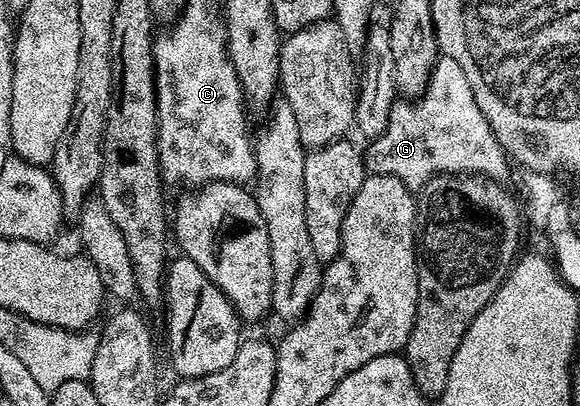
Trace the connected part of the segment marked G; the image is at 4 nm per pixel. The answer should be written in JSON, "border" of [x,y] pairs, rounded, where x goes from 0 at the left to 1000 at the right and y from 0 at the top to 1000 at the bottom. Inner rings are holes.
{"border":[[[769,135],[752,148],[734,232],[714,254],[702,244],[683,246],[679,264],[671,273],[671,303],[664,323],[634,357],[640,360],[629,367],[631,414],[640,426],[662,426],[691,441],[691,451],[698,451],[710,470],[728,468],[734,446],[767,426],[831,431],[836,438],[860,441],[872,421],[878,397],[876,379],[869,377],[860,345],[850,333],[829,264],[822,264],[822,244],[816,244],[816,214],[809,214],[809,195],[802,195],[795,155]]]}

